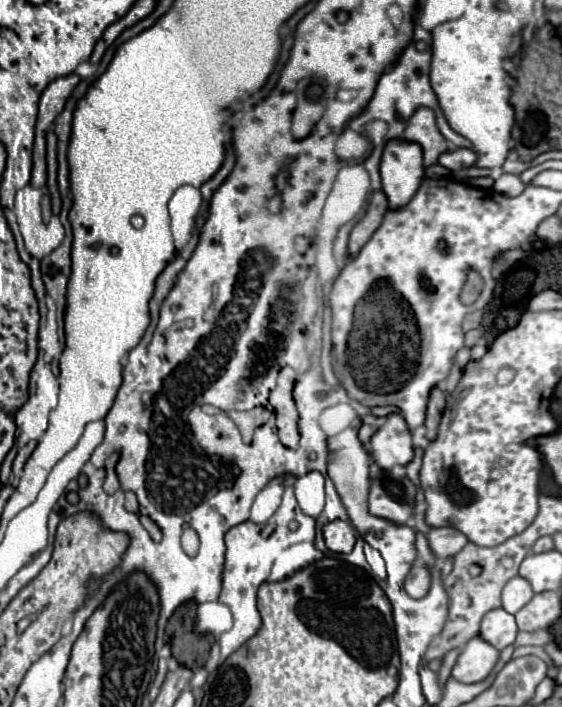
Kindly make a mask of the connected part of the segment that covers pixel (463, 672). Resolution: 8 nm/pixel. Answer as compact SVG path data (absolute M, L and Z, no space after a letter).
M471 638L471 642L467 642L461 648L461 654L453 666L451 676L463 684L481 682L493 670L497 658L499 658L497 648L493 648L483 638Z

